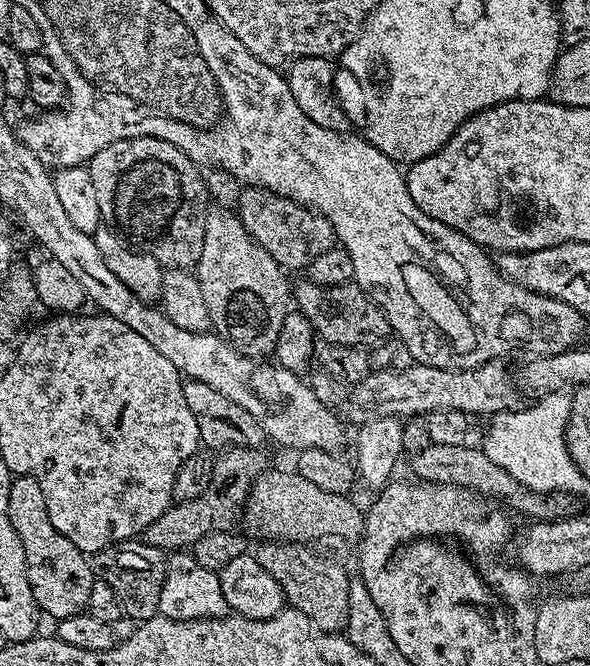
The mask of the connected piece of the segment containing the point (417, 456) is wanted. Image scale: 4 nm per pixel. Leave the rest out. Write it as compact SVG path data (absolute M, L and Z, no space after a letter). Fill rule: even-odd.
M467 443L458 446L442 446L441 444L427 444L422 450L411 453L412 472L417 481L429 484L454 484L459 488L466 488L475 492L482 498L493 498L505 500L516 512L524 516L532 516L533 521L547 522L565 515L569 497L564 494L552 494L547 492L535 492L518 482L518 478L510 478L502 466L490 462L486 458L483 447L468 448Z

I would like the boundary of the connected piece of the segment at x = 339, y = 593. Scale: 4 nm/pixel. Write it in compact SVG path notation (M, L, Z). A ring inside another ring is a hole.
M264 540L254 548L254 555L258 566L262 566L266 574L271 574L278 586L282 586L284 599L291 607L306 614L306 618L310 618L310 622L323 632L339 633L348 623L350 573L334 557L323 556L312 548L315 547L291 540Z

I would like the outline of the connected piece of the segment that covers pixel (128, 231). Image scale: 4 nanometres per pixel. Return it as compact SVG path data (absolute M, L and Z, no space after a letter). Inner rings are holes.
M139 136L133 140L110 142L110 146L98 150L98 154L87 161L86 167L94 181L100 219L105 225L119 232L139 251L151 254L165 269L195 269L196 263L202 258L202 238L206 238L210 197L201 169L185 152L162 138Z

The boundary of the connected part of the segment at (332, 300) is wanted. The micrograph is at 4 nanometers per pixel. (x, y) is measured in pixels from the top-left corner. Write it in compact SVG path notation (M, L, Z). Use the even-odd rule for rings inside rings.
M308 279L294 288L294 304L312 321L321 341L342 346L371 346L393 335L390 322L383 310L355 283L323 288Z

